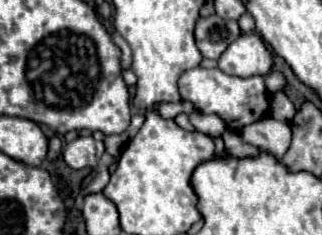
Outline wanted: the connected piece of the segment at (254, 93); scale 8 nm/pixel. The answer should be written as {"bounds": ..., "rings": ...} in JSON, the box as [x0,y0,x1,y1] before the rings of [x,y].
{"bounds":[179,66,269,130],"rings":[[[201,66],[187,70],[179,78],[179,94],[183,100],[191,100],[199,112],[205,114],[219,114],[229,130],[239,130],[241,126],[255,122],[259,118],[267,116],[269,110],[269,100],[267,100],[267,88],[263,84],[261,76],[251,76],[251,78],[239,78],[239,76],[229,76],[221,72],[219,68],[205,70]]]}

